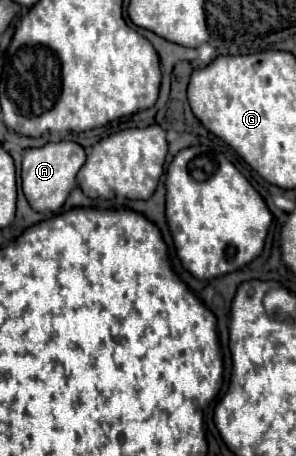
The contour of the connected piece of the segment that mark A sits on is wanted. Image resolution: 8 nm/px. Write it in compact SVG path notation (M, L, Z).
M73 141L47 143L45 147L39 149L27 149L21 167L21 187L33 211L57 213L63 207L71 189L77 185L75 177L83 163L85 163L85 149Z

